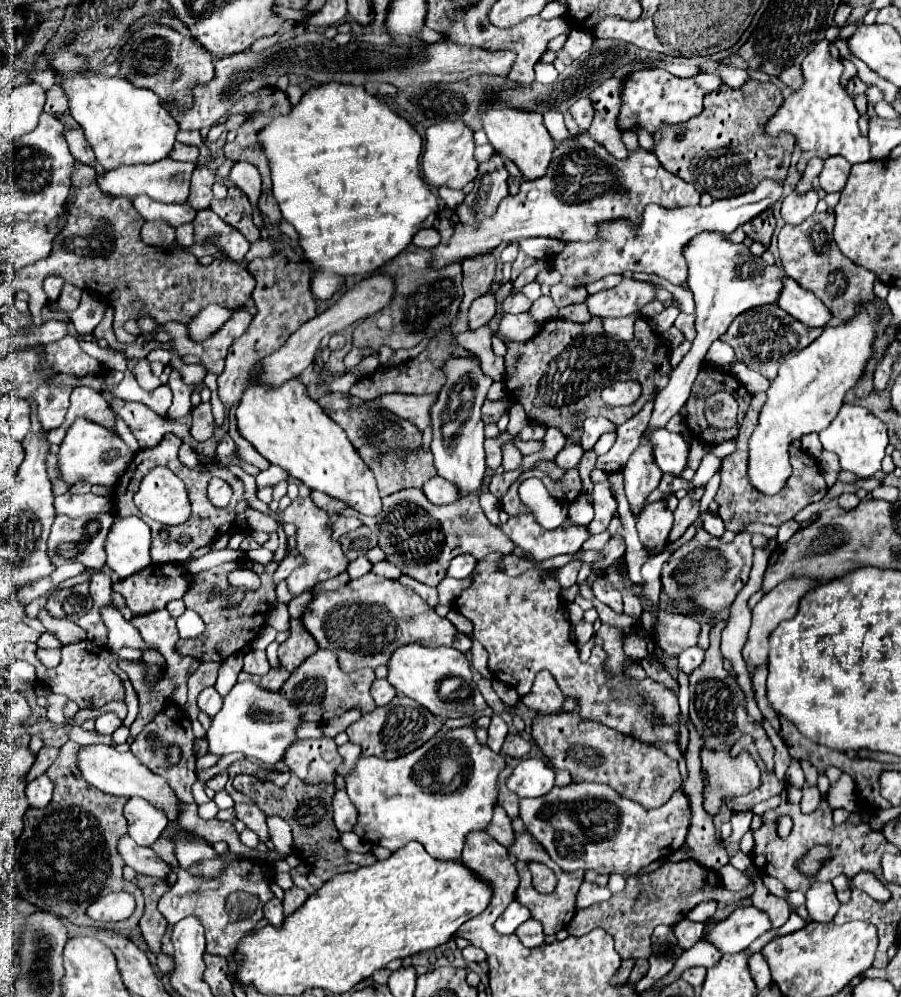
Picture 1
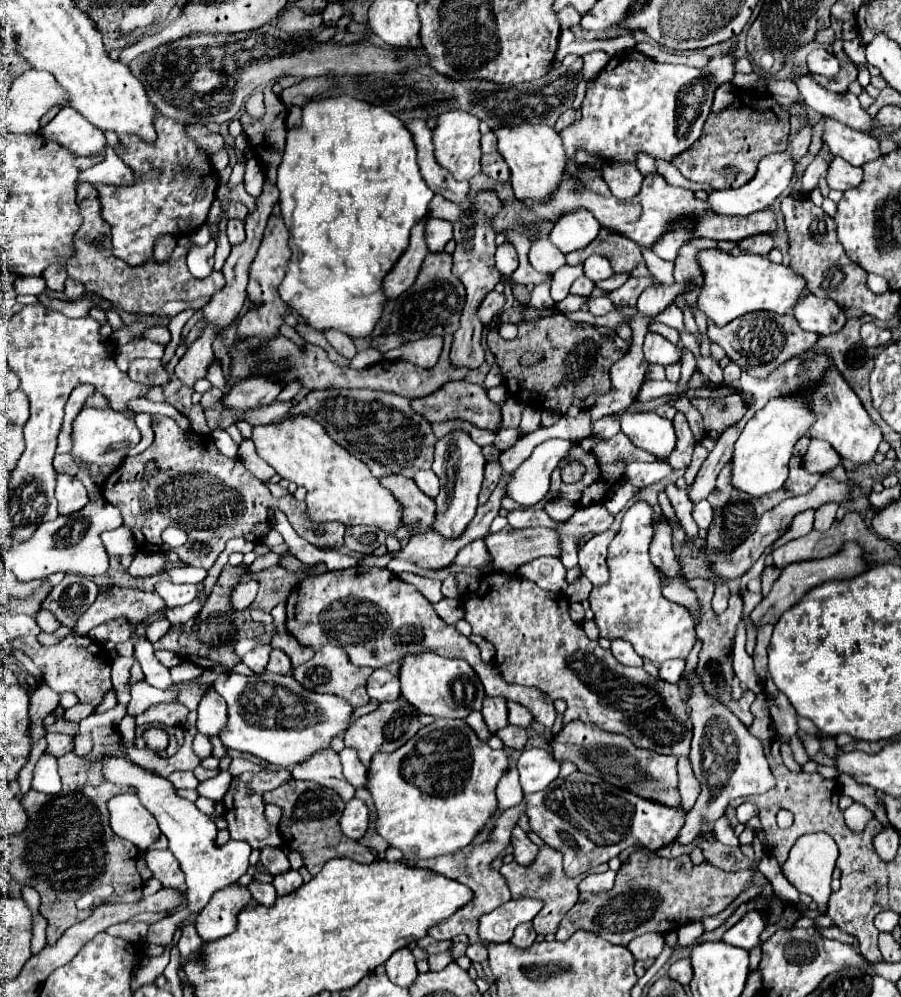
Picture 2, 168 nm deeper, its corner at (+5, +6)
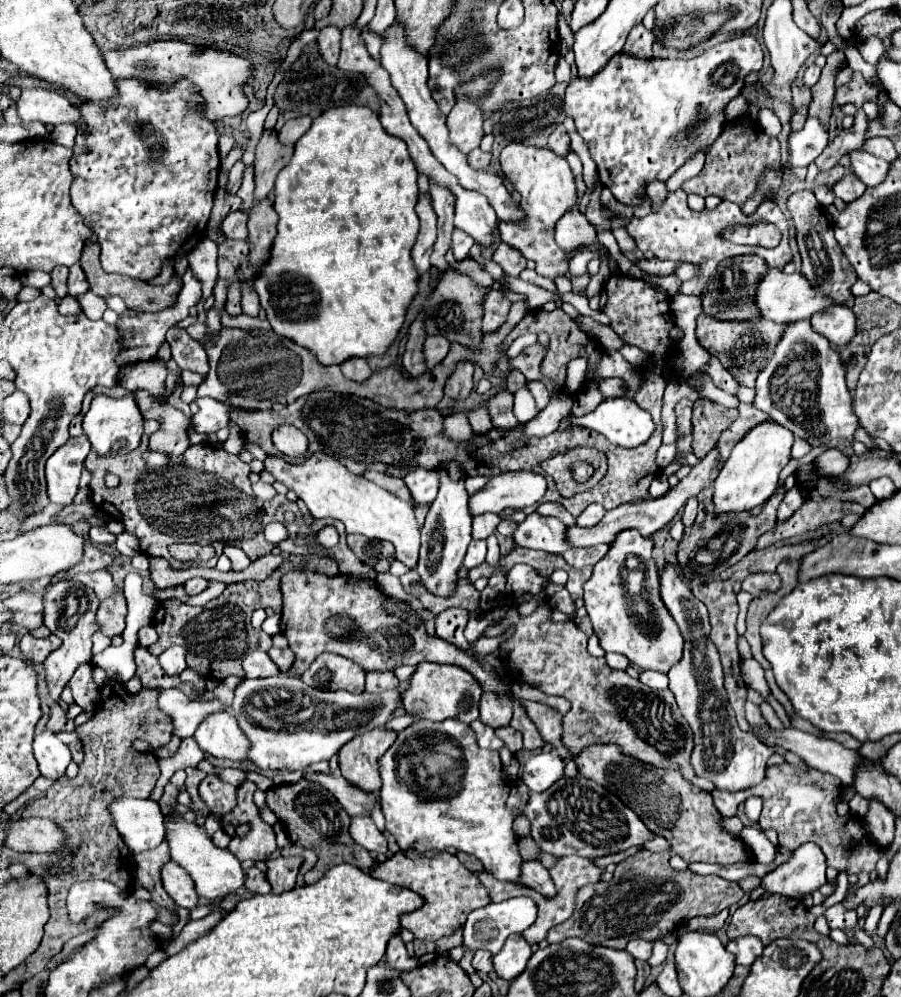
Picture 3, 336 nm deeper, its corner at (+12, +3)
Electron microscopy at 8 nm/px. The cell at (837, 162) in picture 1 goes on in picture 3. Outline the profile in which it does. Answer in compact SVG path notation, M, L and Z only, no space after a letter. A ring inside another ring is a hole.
M846 173L838 183L834 183L832 193L834 197L840 197L844 203L850 203L854 199L858 199L864 193L866 185L862 185L862 181L858 181L858 177L854 173Z

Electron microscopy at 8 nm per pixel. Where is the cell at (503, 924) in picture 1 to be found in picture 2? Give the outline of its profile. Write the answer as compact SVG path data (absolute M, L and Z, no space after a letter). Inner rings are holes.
M537 898L509 900L497 906L493 912L483 914L479 918L477 934L485 944L509 942L513 936L513 930L523 922L531 922L541 908L543 908L543 902Z

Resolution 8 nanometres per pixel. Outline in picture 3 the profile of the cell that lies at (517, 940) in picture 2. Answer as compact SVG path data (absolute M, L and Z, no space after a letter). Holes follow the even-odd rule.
M510 935L506 939L502 951L498 955L494 955L494 969L502 979L510 981L518 973L524 971L530 955L532 955L532 949L526 943L526 939L522 935Z

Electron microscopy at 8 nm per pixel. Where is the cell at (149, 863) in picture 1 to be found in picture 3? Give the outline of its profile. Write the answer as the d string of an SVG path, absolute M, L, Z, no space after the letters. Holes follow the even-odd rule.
M168 861L162 867L162 885L178 907L184 909L196 907L198 895L194 891L194 883L190 875L186 875L186 871L180 869L180 865L174 865L174 861Z

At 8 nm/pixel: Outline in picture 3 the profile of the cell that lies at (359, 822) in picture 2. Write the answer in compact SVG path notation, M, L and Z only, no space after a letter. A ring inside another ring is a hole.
M352 817L350 837L354 837L354 841L358 845L362 845L364 849L374 851L374 853L386 853L386 849L388 849L384 835L376 829L376 825L372 823L370 817Z

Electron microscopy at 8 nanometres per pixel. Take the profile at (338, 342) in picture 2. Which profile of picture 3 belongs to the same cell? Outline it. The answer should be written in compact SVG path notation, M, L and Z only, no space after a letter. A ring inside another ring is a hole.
M350 357L350 359L342 361L340 371L344 373L344 377L348 377L352 381L364 381L372 375L372 369L368 367L368 361L364 357Z

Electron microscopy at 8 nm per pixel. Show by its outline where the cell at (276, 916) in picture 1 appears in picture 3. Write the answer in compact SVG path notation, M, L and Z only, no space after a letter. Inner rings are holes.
M252 867L252 869L246 871L246 883L244 885L254 895L266 895L266 893L270 893L270 883L268 883L268 879L264 877L264 873L258 867Z

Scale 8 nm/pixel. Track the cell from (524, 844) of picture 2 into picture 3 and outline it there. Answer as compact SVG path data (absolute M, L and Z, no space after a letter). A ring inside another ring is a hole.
M532 859L532 861L522 861L522 873L520 873L520 883L536 889L538 893L544 893L546 897L554 897L554 883L550 879L548 869Z

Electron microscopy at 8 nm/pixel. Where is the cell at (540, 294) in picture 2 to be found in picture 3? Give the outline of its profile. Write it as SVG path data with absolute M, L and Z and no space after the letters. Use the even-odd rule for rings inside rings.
M510 143L500 153L500 165L506 179L520 193L520 206L525 213L522 221L500 223L498 229L502 233L502 241L510 247L520 249L520 253L528 259L536 261L536 273L548 279L562 277L568 271L566 253L558 249L554 243L554 223L570 209L576 201L576 185L574 175L564 157L558 157L548 147L534 147L524 143Z

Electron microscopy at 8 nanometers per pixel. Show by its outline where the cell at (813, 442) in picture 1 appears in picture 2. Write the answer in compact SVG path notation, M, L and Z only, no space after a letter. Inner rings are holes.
M811 440L807 454L803 456L803 466L811 474L825 474L841 464L841 456L823 440Z

